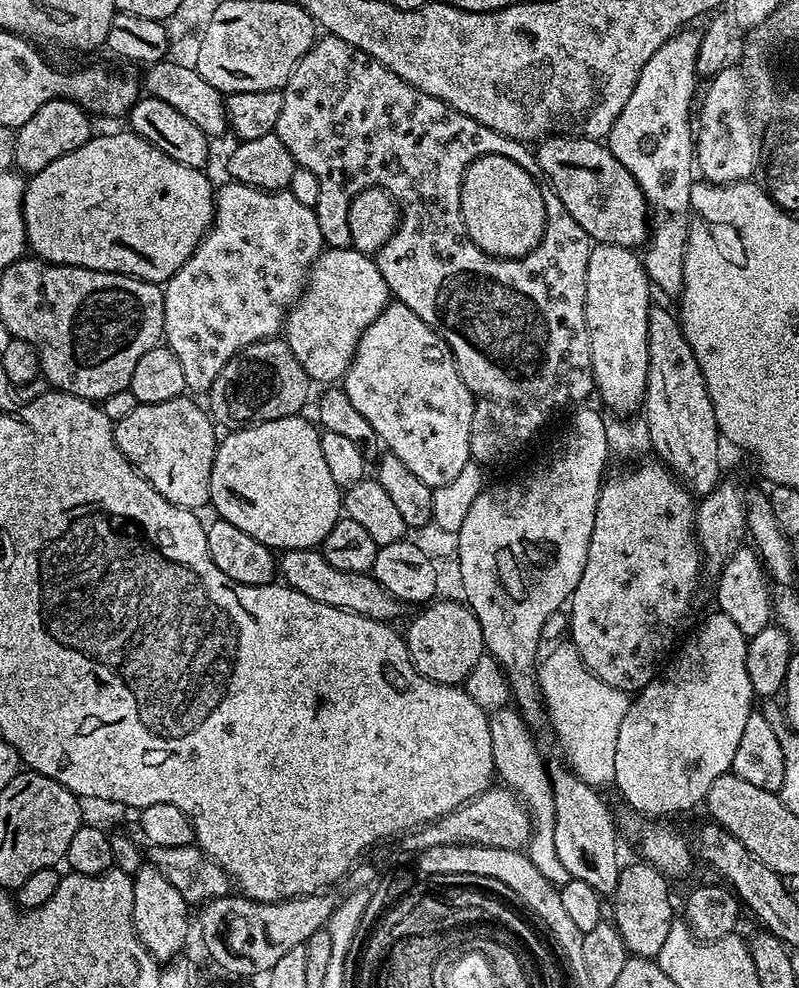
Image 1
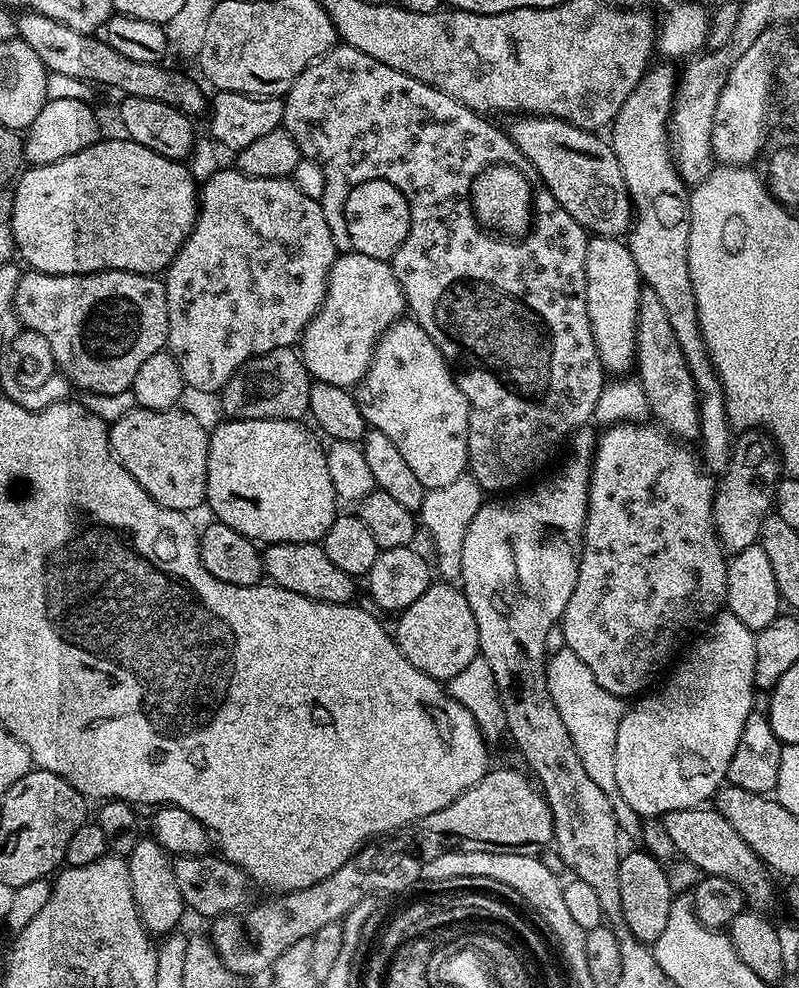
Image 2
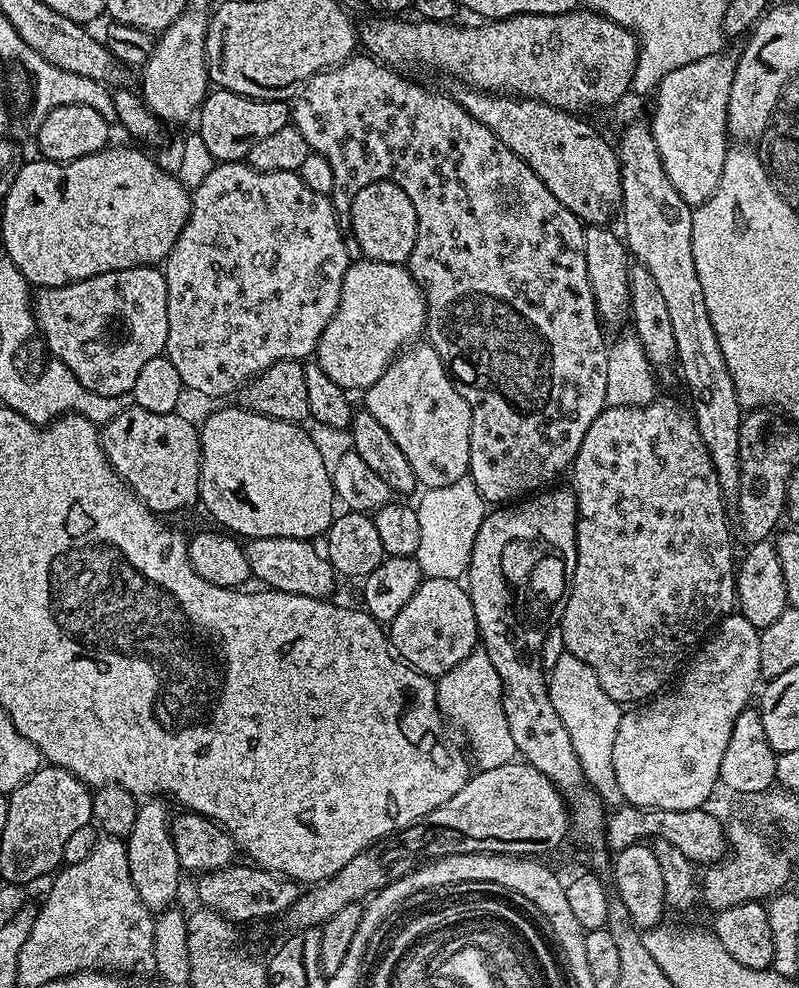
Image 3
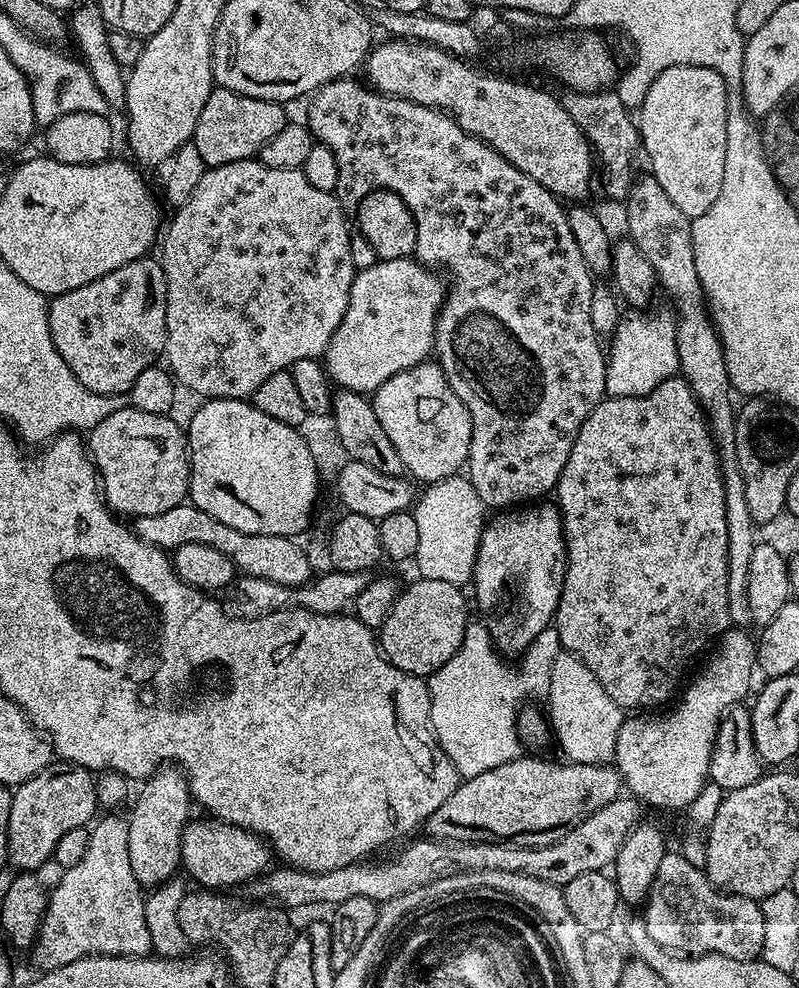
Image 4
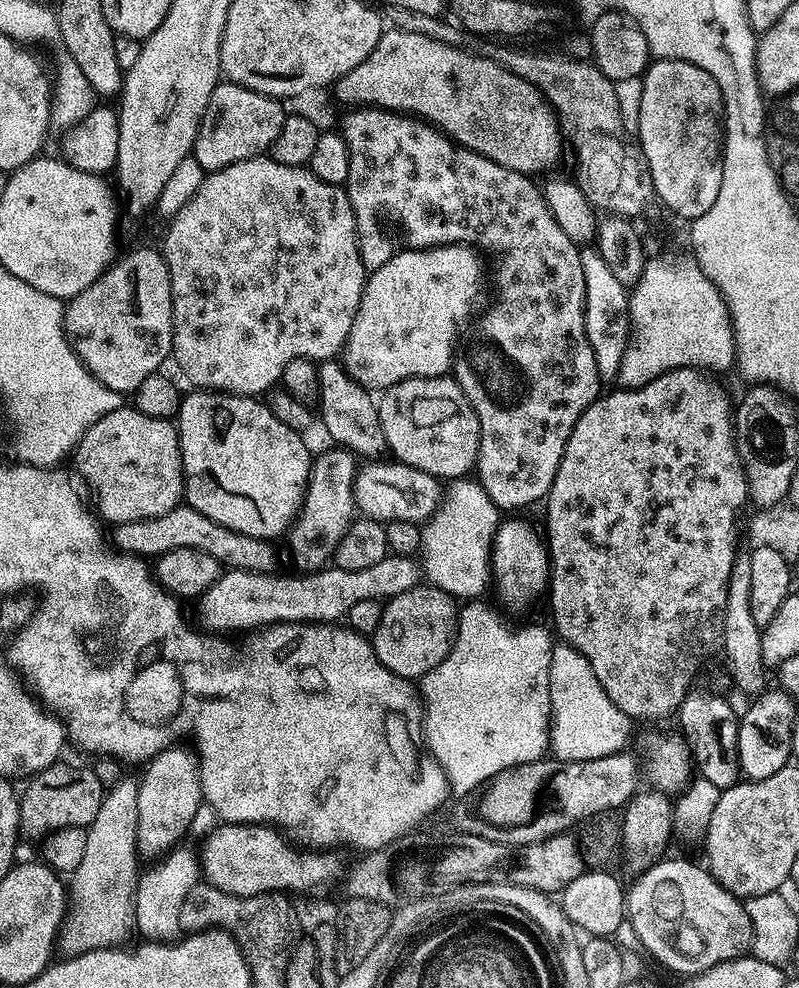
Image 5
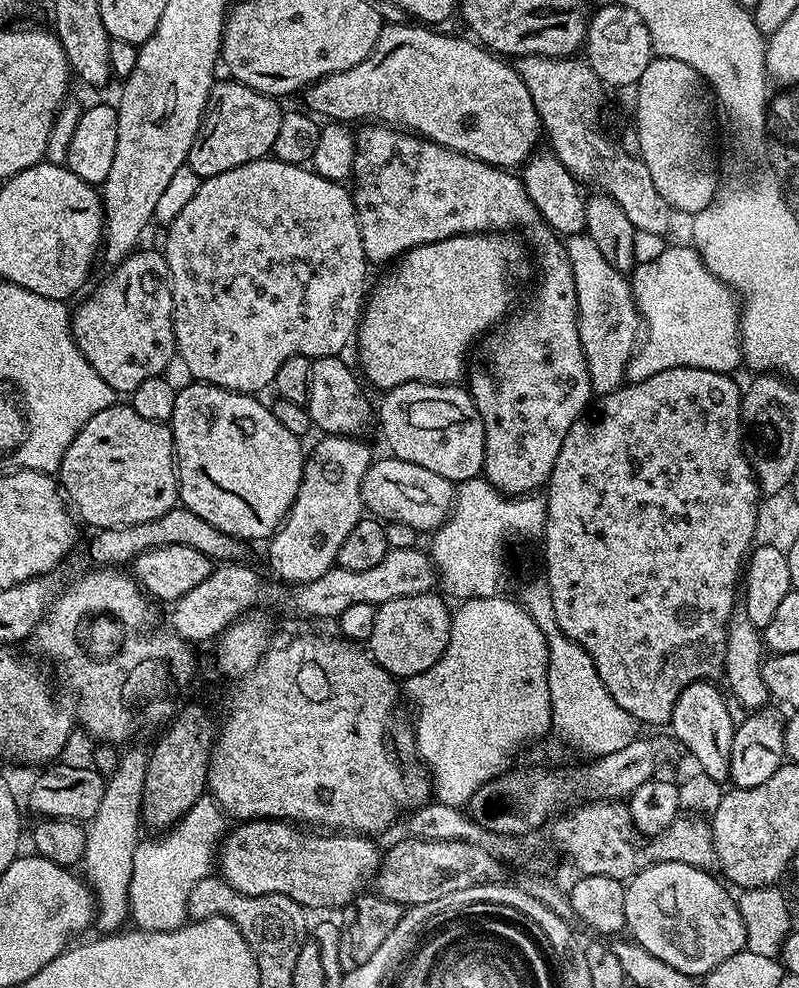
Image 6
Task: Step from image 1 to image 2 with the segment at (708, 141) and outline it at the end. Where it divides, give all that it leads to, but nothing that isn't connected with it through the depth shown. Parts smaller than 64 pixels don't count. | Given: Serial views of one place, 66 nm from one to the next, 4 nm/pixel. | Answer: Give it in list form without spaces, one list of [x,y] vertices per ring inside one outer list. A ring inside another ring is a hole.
[[[763,36],[730,70],[722,92],[718,94],[718,104],[714,106],[712,126],[712,154],[724,166],[748,166],[752,159],[759,157],[766,139],[766,127],[762,122],[761,108],[764,107],[764,93],[768,87],[771,67],[772,40]]]

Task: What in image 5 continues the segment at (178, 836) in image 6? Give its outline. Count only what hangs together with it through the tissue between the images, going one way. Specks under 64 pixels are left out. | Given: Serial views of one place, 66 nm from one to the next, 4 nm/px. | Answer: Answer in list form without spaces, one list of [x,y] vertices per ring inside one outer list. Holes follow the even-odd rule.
[[[173,850],[163,857],[153,866],[149,872],[141,871],[138,876],[136,886],[136,932],[144,935],[143,939],[148,942],[172,942],[181,935],[182,929],[178,922],[178,914],[182,911],[182,901],[186,899],[186,894],[201,879],[202,873],[198,863],[198,856],[195,851],[180,852]]]

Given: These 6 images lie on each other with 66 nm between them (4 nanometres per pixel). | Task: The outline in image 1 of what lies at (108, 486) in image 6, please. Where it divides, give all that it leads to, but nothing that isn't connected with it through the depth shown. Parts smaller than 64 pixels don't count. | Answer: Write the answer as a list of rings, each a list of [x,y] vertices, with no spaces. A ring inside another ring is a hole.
[[[187,395],[170,402],[137,404],[130,414],[115,421],[116,445],[135,468],[170,502],[183,508],[200,510],[209,503],[210,470],[218,443],[217,425],[211,415],[188,400]]]

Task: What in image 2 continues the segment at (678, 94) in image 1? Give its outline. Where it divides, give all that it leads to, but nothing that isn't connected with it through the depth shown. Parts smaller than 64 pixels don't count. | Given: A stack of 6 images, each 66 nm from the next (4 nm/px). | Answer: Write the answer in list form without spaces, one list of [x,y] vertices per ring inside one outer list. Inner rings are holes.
[[[660,62],[655,66],[649,67],[645,71],[644,77],[638,82],[638,86],[634,86],[634,90],[630,94],[630,98],[626,98],[626,102],[622,102],[622,110],[618,110],[618,114],[613,118],[610,125],[610,143],[614,154],[618,158],[618,166],[622,170],[622,178],[626,182],[626,190],[628,196],[632,200],[632,211],[634,213],[634,219],[632,227],[626,236],[626,243],[630,254],[634,258],[634,266],[638,266],[638,274],[640,275],[641,281],[650,290],[654,290],[654,294],[658,294],[658,299],[662,301],[663,308],[666,309],[667,316],[670,317],[670,326],[674,329],[674,334],[678,337],[678,346],[682,346],[682,354],[686,354],[686,366],[690,366],[690,374],[694,378],[694,386],[696,387],[696,393],[698,394],[698,410],[700,411],[700,435],[698,437],[698,448],[699,453],[702,455],[702,464],[709,473],[722,474],[728,469],[728,463],[732,457],[732,446],[734,443],[734,429],[728,422],[728,415],[726,414],[726,398],[722,394],[722,382],[718,378],[718,374],[714,370],[712,365],[712,359],[710,354],[706,350],[706,342],[702,338],[700,333],[700,323],[698,322],[698,308],[694,302],[694,286],[690,282],[690,266],[688,265],[688,243],[690,242],[690,210],[688,209],[690,203],[690,192],[684,183],[684,179],[676,172],[676,161],[672,158],[672,145],[670,143],[670,117],[672,115],[672,103],[676,100],[676,85],[678,83],[678,74],[670,74],[670,69],[673,65],[668,62]]]

